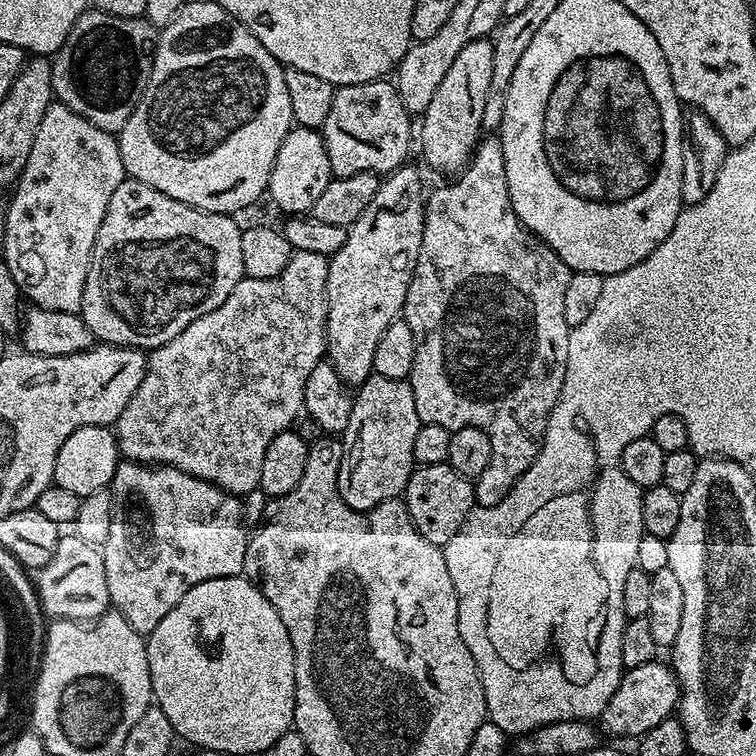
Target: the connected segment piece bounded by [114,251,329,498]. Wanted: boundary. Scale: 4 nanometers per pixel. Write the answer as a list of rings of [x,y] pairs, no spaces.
[[[293,251],[290,262],[278,278],[245,278],[234,286],[230,298],[218,306],[218,310],[210,310],[210,314],[202,314],[202,318],[194,318],[182,334],[170,338],[160,348],[153,348],[147,353],[148,371],[144,373],[138,390],[134,390],[134,398],[126,402],[126,410],[116,419],[116,447],[124,460],[134,460],[137,464],[154,464],[166,468],[177,468],[194,478],[202,478],[211,484],[217,484],[222,490],[231,492],[234,496],[244,498],[248,493],[259,489],[262,478],[262,458],[266,458],[266,446],[278,438],[278,434],[289,431],[296,424],[304,407],[304,391],[306,378],[310,378],[310,370],[325,359],[326,345],[326,274],[328,273],[329,257],[322,254]]]

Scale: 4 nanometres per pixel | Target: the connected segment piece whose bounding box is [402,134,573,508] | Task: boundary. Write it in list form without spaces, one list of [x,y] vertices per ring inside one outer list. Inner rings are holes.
[[[488,134],[479,141],[466,167],[455,177],[456,184],[448,184],[445,188],[436,188],[427,193],[424,202],[424,229],[422,230],[422,246],[418,250],[418,262],[414,274],[410,278],[410,286],[406,290],[406,302],[402,319],[410,326],[410,334],[414,334],[414,366],[410,383],[414,390],[414,406],[418,406],[418,418],[421,424],[442,424],[446,417],[444,412],[452,412],[450,424],[453,429],[474,426],[490,438],[490,466],[482,470],[482,474],[474,482],[476,504],[482,508],[498,506],[510,490],[530,470],[530,466],[538,458],[540,445],[544,442],[546,426],[550,414],[560,397],[562,382],[566,378],[566,354],[568,353],[569,326],[566,318],[562,318],[566,282],[570,282],[573,271],[554,254],[549,244],[535,236],[521,222],[514,206],[510,202],[510,190],[506,186],[506,158],[502,158],[502,142],[499,135]]]

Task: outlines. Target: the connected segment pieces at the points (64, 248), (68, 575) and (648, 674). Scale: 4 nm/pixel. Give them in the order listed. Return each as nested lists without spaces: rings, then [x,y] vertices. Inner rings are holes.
[[[54,102],[48,107],[46,114],[42,114],[38,134],[34,134],[30,158],[26,158],[26,166],[11,189],[12,201],[4,216],[2,259],[21,293],[27,299],[29,296],[35,307],[79,313],[94,242],[98,238],[98,226],[102,226],[106,206],[110,206],[114,190],[118,190],[124,179],[126,173],[120,157],[120,142],[113,133],[86,122],[86,118],[82,118],[82,114],[74,114],[70,106]]]
[[[75,534],[61,535],[50,562],[46,562],[46,566],[39,569],[34,583],[43,615],[48,615],[48,618],[95,622],[109,611],[112,603],[110,590],[106,590],[106,562],[103,551]]]
[[[655,659],[646,662],[646,666],[634,666],[625,671],[618,690],[614,690],[610,702],[606,702],[606,706],[600,711],[598,728],[603,735],[605,732],[608,736],[639,738],[654,730],[658,722],[669,719],[677,711],[680,683],[677,682],[671,667],[667,663],[660,663],[659,659]]]

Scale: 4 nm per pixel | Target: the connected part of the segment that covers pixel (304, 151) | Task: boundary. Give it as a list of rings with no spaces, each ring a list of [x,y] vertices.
[[[293,127],[278,150],[278,158],[268,179],[267,195],[284,214],[304,214],[318,202],[322,190],[333,180],[330,158],[326,154],[324,137],[317,129]]]

